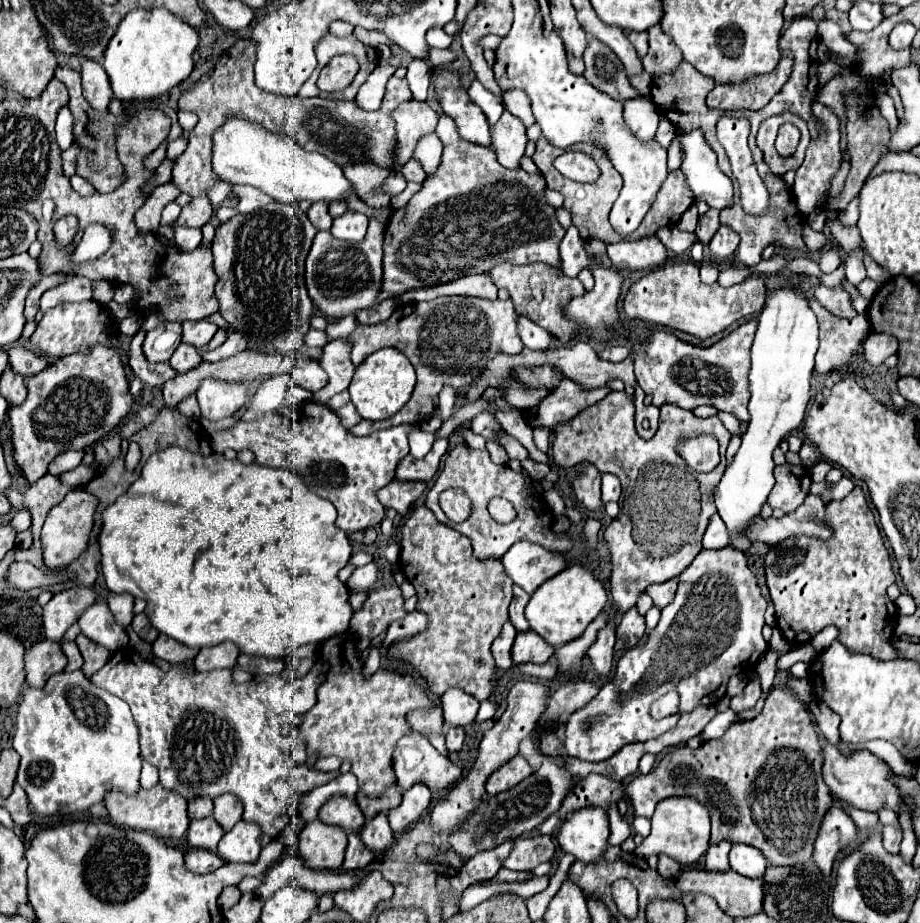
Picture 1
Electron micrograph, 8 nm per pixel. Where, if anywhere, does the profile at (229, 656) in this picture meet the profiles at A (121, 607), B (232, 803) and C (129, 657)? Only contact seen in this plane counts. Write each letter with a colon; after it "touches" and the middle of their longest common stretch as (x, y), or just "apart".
A: apart
B: apart
C: touches (215, 669)

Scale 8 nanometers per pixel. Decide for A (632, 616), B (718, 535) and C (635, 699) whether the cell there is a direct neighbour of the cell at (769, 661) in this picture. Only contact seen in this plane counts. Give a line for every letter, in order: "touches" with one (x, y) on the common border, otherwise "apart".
A: apart
B: apart
C: touches (758, 659)

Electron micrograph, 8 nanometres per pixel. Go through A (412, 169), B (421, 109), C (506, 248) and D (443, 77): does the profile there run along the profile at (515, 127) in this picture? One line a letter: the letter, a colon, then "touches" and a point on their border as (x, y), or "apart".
A: apart
B: apart
C: touches (501, 163)
D: touches (490, 136)

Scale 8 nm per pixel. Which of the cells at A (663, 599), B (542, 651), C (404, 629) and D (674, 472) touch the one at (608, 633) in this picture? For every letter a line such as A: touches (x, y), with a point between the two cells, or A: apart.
A: apart
B: apart
C: apart
D: touches (596, 634)

